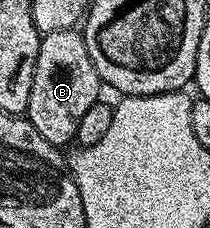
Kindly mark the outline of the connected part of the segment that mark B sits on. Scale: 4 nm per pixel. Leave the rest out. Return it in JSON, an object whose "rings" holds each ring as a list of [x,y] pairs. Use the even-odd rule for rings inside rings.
{"rings":[[[70,28],[46,33],[39,41],[25,118],[35,127],[37,134],[45,138],[45,142],[56,146],[72,143],[77,126],[81,126],[81,118],[89,106],[100,99],[99,88],[101,81],[82,35]]]}

